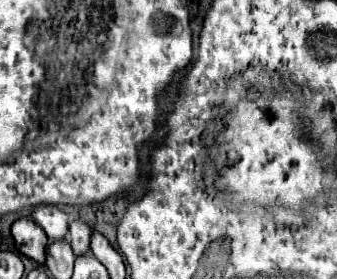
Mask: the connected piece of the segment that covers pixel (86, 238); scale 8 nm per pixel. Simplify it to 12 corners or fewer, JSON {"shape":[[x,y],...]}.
{"shape":[[71,222],[69,238],[75,256],[89,252],[93,230],[85,222]]}

